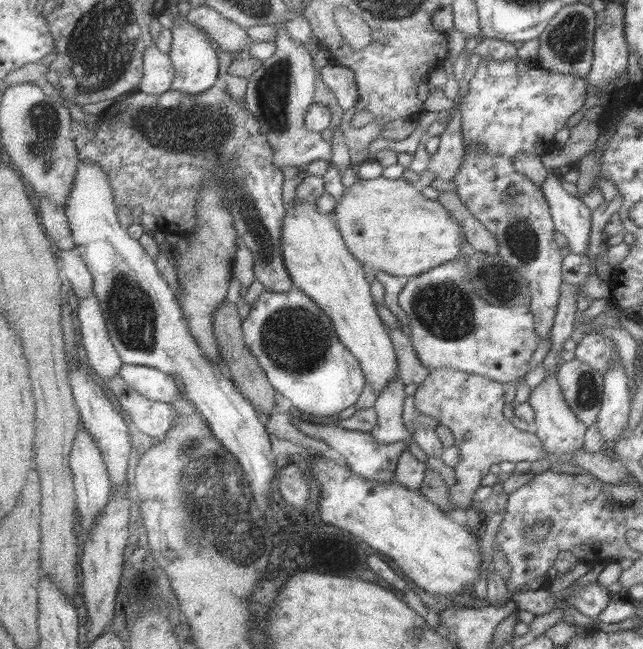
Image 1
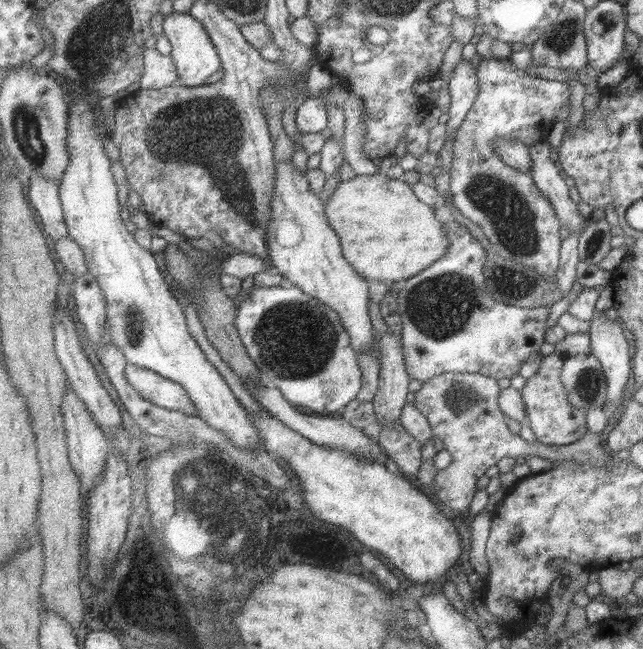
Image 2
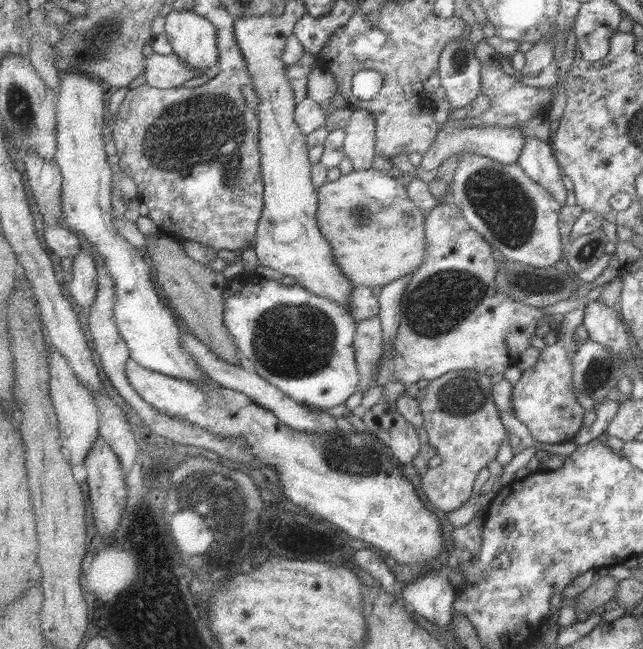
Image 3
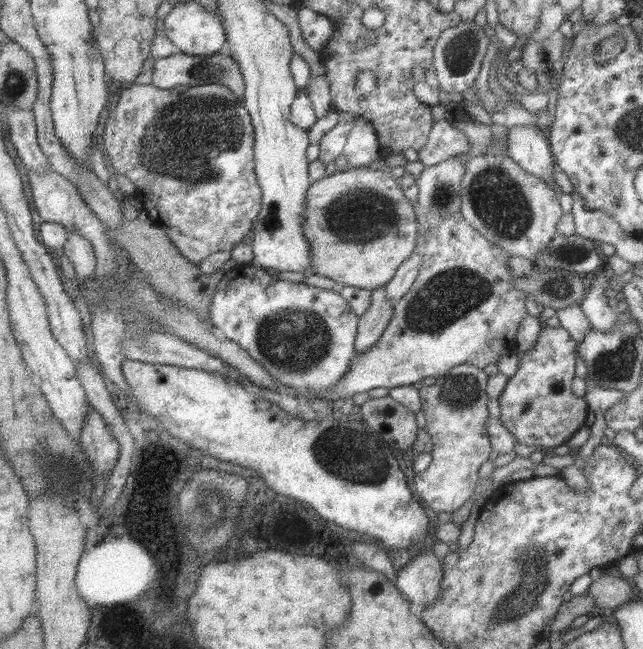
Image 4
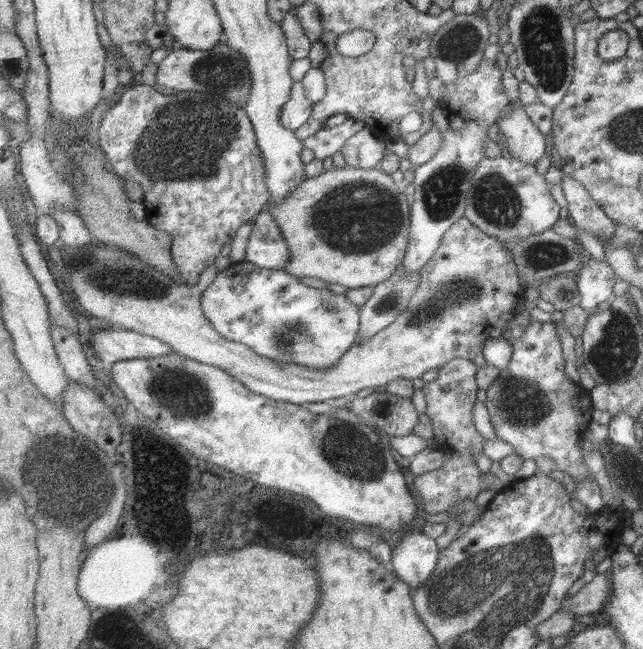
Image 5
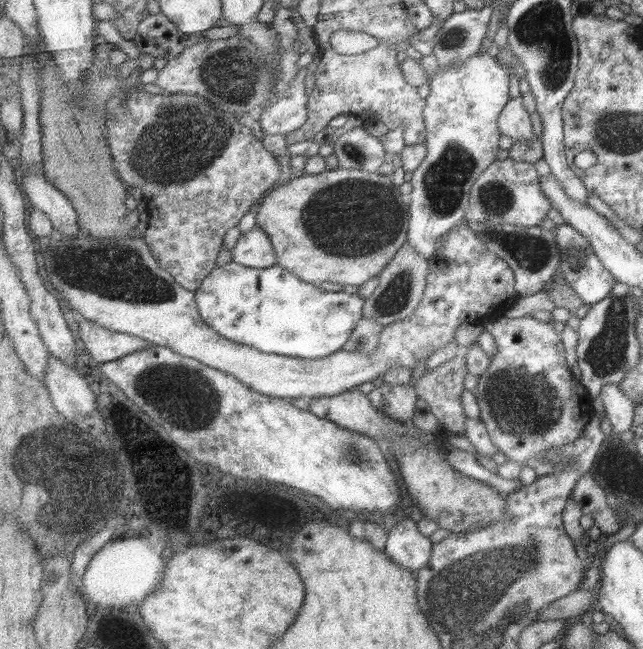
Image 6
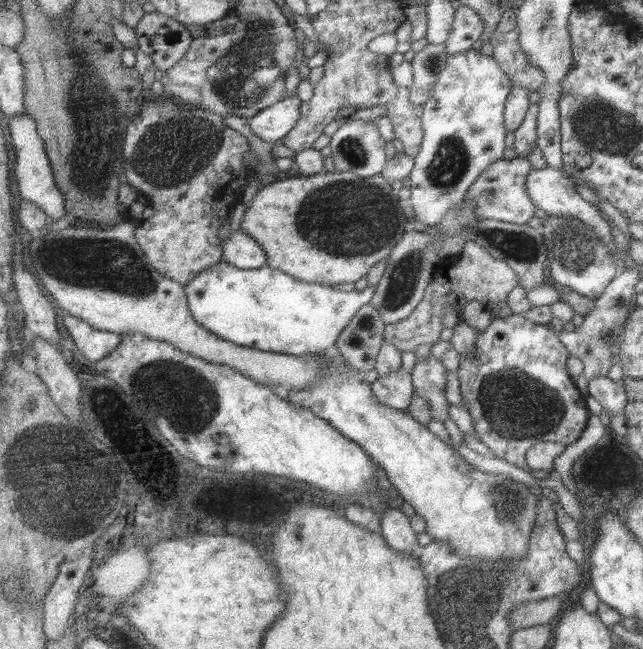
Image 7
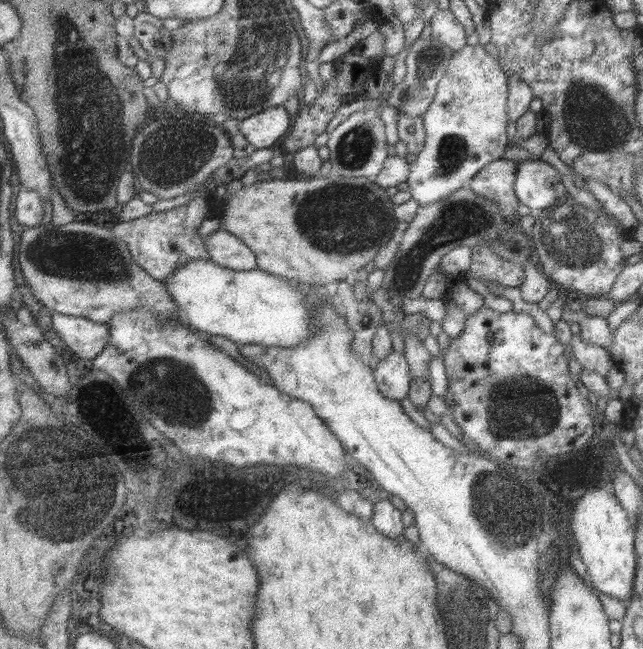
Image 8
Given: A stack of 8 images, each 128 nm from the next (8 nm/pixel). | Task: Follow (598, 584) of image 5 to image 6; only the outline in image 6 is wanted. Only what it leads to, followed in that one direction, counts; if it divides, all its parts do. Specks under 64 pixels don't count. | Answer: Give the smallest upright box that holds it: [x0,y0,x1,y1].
[537,589,593,621]

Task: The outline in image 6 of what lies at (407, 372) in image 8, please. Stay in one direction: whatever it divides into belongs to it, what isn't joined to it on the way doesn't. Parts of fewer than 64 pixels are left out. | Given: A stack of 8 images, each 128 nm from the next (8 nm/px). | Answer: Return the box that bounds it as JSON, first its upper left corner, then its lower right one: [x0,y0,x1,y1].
[369,381,420,423]

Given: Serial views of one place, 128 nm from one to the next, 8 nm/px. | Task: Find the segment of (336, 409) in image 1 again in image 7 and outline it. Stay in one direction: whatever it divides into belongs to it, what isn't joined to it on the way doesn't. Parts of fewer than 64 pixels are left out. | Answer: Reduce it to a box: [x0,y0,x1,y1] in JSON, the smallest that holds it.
[185,260,376,357]

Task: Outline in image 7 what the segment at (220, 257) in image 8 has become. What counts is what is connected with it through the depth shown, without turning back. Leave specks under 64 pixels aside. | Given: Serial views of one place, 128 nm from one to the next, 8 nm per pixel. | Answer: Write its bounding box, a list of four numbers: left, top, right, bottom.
[222,231,269,270]

